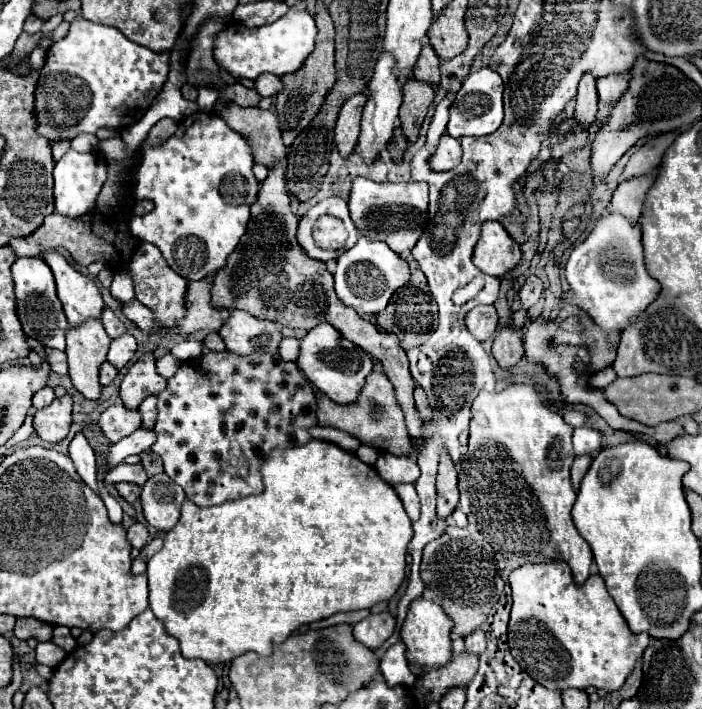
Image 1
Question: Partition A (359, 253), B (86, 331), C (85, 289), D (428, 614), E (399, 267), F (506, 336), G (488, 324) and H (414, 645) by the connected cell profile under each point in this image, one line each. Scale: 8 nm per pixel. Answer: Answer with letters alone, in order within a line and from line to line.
A E
B
C
D H
F
G

